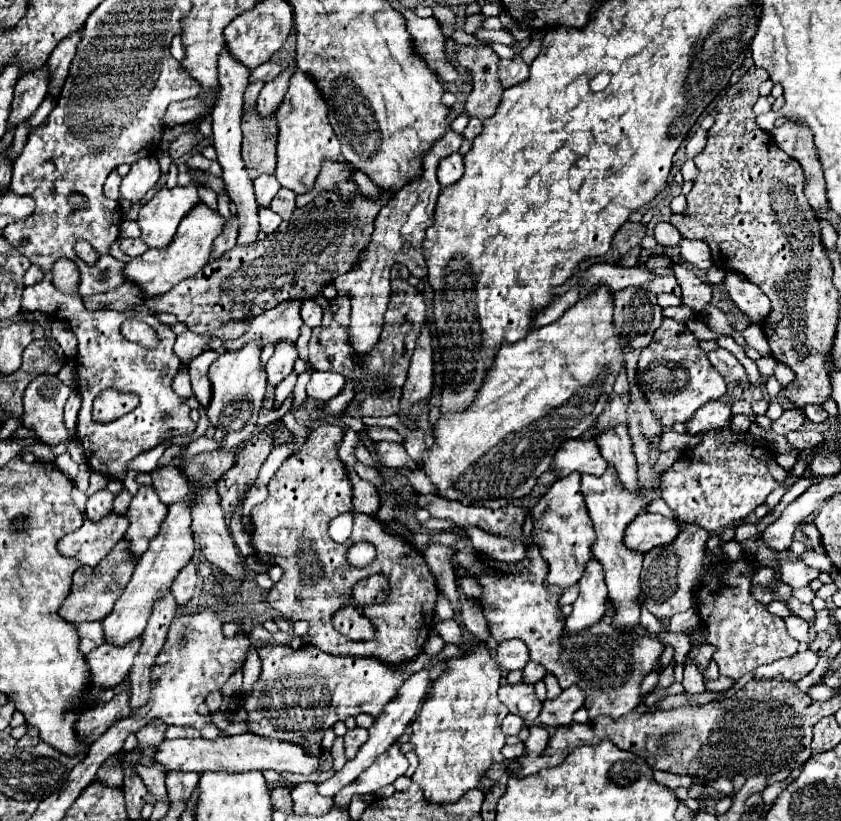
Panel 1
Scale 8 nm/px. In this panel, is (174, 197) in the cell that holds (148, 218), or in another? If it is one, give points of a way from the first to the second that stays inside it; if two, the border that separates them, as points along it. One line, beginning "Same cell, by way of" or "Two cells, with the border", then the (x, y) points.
Same cell, by way of (161, 212)

